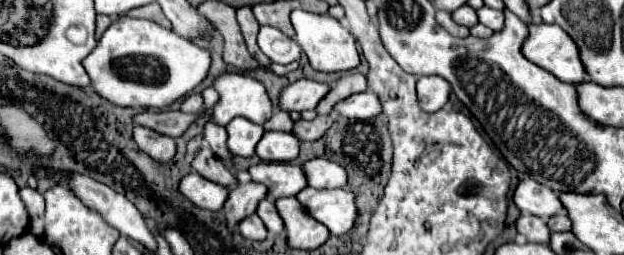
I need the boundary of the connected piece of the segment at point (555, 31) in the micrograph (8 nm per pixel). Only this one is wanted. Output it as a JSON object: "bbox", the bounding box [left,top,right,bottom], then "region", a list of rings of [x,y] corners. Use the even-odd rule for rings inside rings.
{"bbox":[523,25,587,85],"region":[[[529,25],[523,55],[559,81],[579,85],[587,77],[577,43],[559,25]]]}

